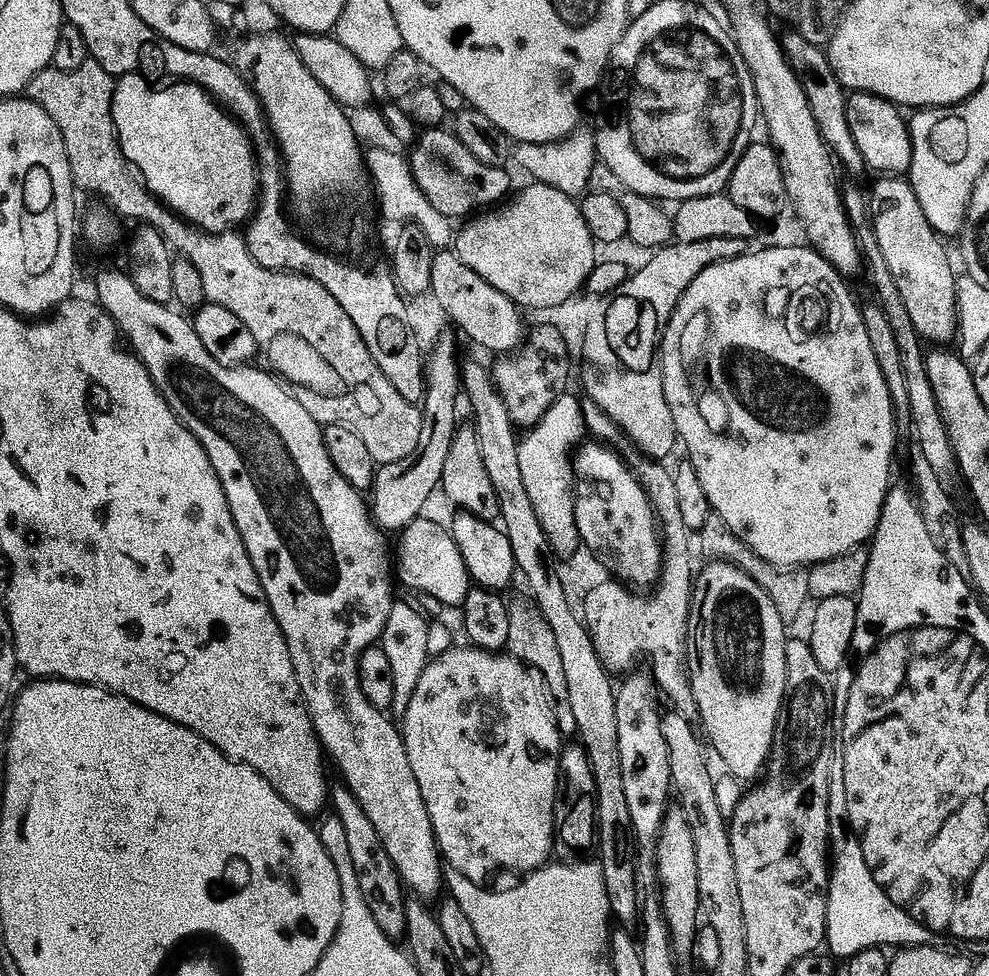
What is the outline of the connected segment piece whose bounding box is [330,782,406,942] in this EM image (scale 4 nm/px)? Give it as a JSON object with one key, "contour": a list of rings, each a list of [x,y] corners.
{"contour":[[[340,782],[330,792],[330,808],[342,822],[346,830],[346,846],[350,850],[352,869],[358,874],[358,886],[362,889],[362,898],[366,906],[370,906],[370,914],[374,914],[374,922],[382,926],[389,939],[395,942],[406,937],[406,890],[403,881],[390,858],[386,854],[386,846],[382,846],[382,838],[378,838],[378,830],[374,830],[374,822],[366,818],[366,810],[349,790],[348,785]]]}

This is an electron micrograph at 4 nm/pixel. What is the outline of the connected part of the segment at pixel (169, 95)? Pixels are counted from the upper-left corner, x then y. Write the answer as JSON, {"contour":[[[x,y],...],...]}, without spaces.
{"contour":[[[140,76],[119,77],[112,99],[112,117],[124,157],[153,197],[189,225],[205,234],[243,229],[258,203],[258,161],[247,131],[197,84],[172,82],[169,88],[151,88]]]}

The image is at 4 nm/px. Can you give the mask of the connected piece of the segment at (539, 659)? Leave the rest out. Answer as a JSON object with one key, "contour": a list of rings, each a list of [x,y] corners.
{"contour":[[[526,598],[516,602],[511,601],[509,603],[508,616],[510,628],[506,648],[509,655],[522,661],[528,667],[532,667],[543,677],[551,706],[551,714],[559,728],[561,737],[568,740],[577,737],[579,733],[568,692],[568,679],[566,679],[562,655],[560,655],[560,648],[552,628],[546,622],[543,614]]]}

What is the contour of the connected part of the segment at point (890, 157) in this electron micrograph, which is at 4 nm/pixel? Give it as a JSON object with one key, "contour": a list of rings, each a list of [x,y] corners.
{"contour":[[[858,92],[848,97],[848,117],[850,118],[850,134],[854,134],[854,142],[858,142],[858,150],[864,163],[876,174],[908,174],[912,170],[912,129],[909,121],[904,120],[905,113],[897,105],[881,96],[871,96],[868,92]]]}

